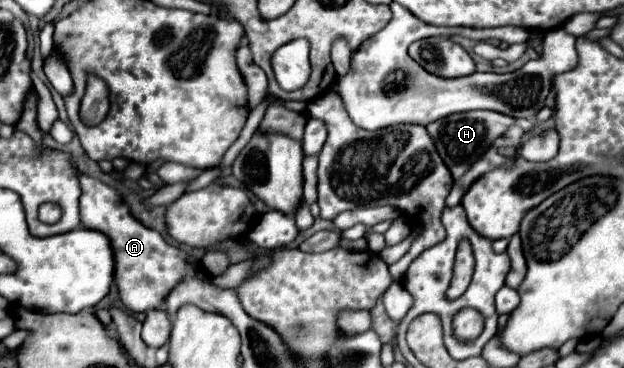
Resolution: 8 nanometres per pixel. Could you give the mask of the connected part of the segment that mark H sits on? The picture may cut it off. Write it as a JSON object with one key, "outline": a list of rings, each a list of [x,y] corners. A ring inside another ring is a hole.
{"outline":[[[466,111],[466,113],[452,113],[450,117],[438,119],[430,125],[426,125],[426,129],[434,139],[442,161],[446,163],[446,167],[450,167],[452,177],[458,179],[514,123],[516,123],[514,117],[506,117],[506,115],[494,113],[494,111]],[[472,155],[474,155],[474,159],[472,159]]]}

